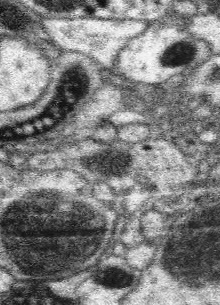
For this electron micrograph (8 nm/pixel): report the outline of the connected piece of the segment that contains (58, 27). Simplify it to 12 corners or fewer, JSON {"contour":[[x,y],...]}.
{"contour":[[41,17],[55,48],[115,60],[149,20]]}

